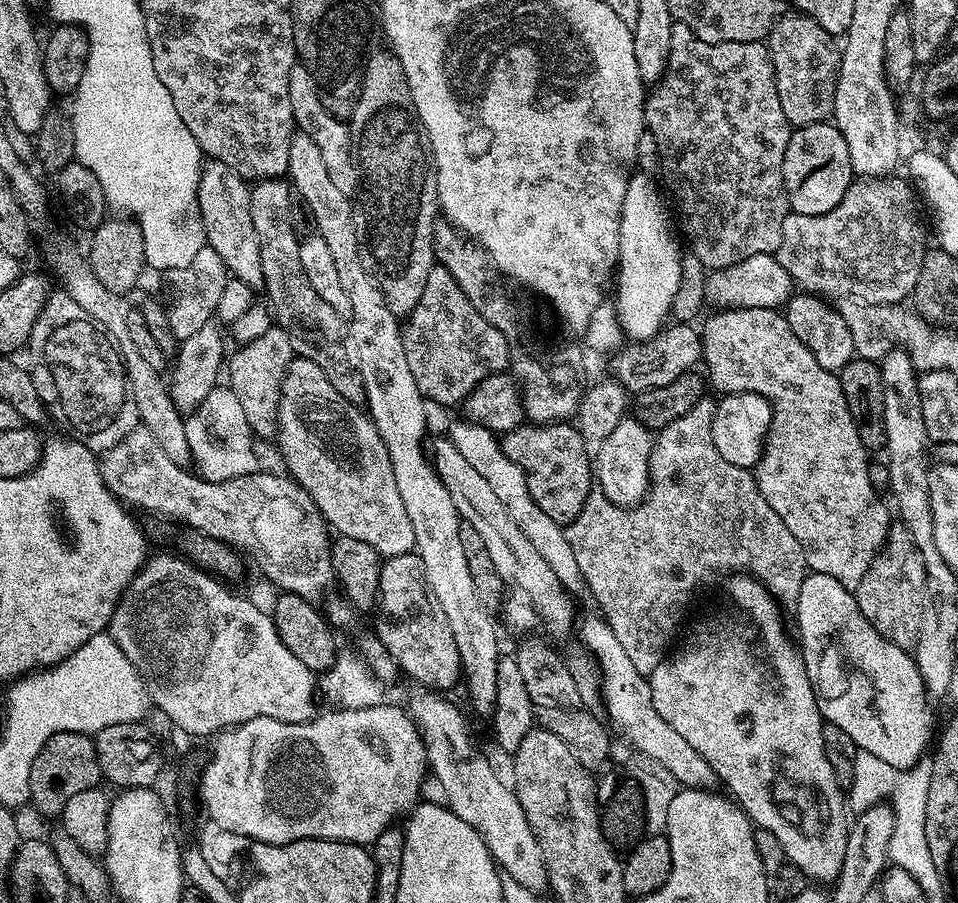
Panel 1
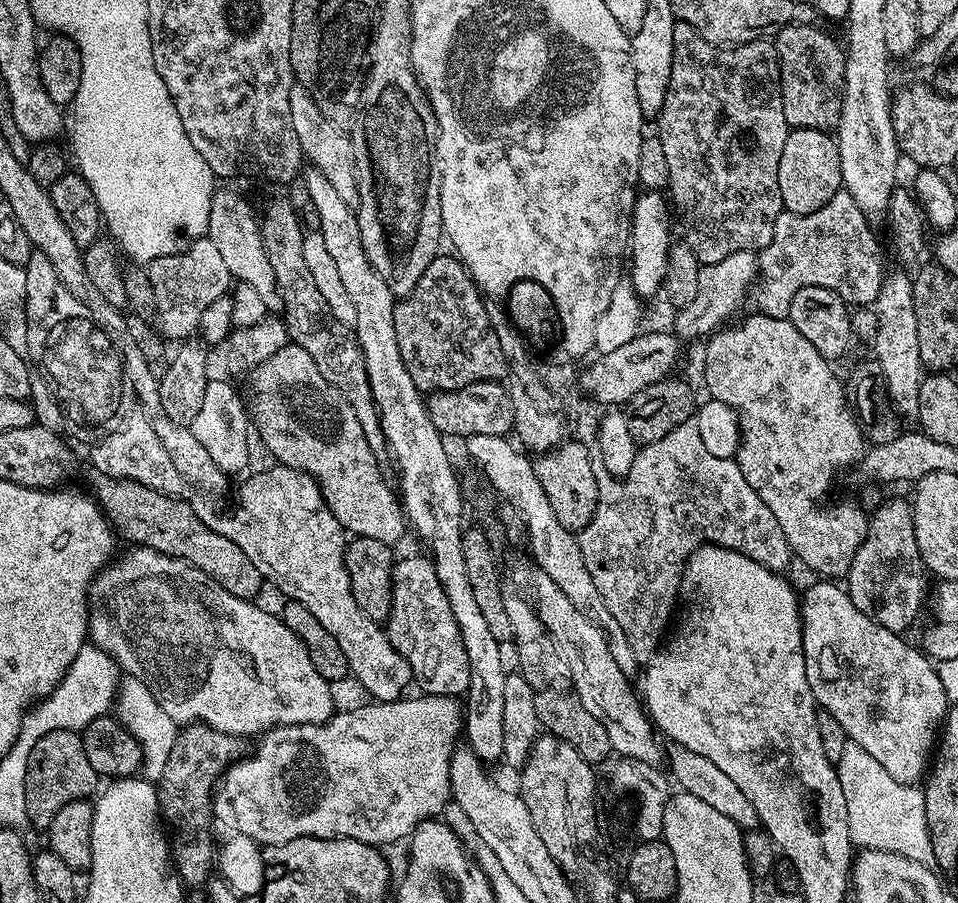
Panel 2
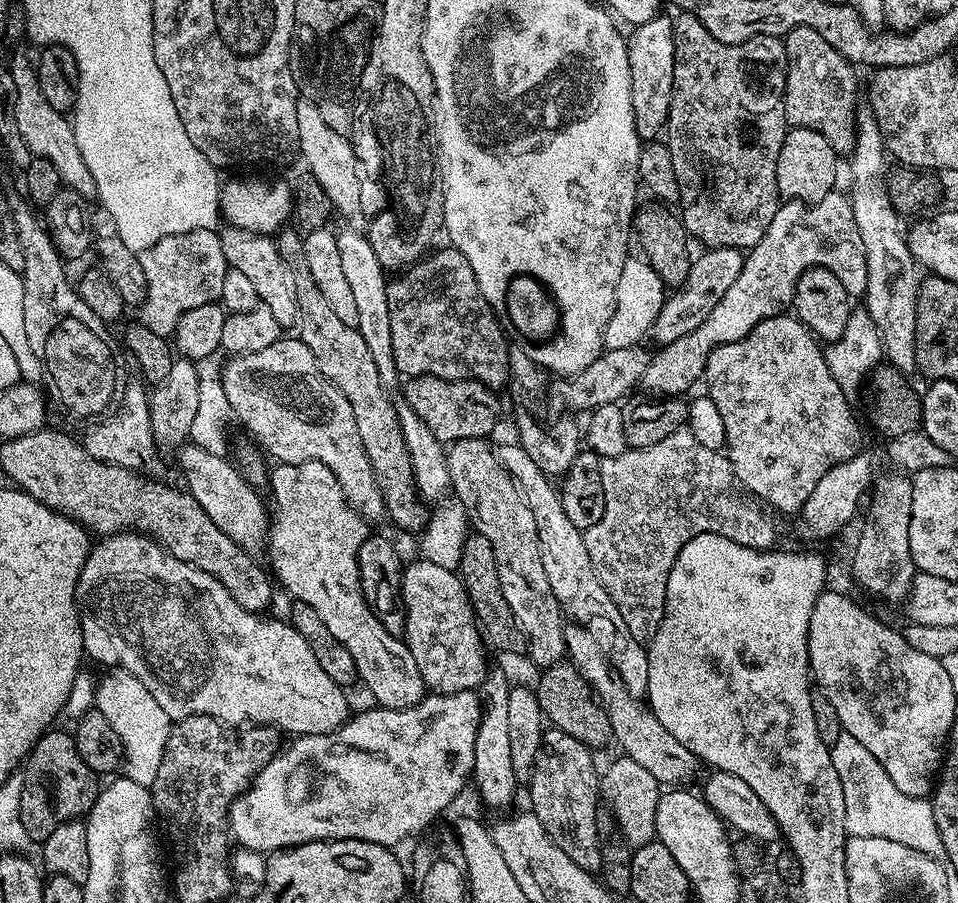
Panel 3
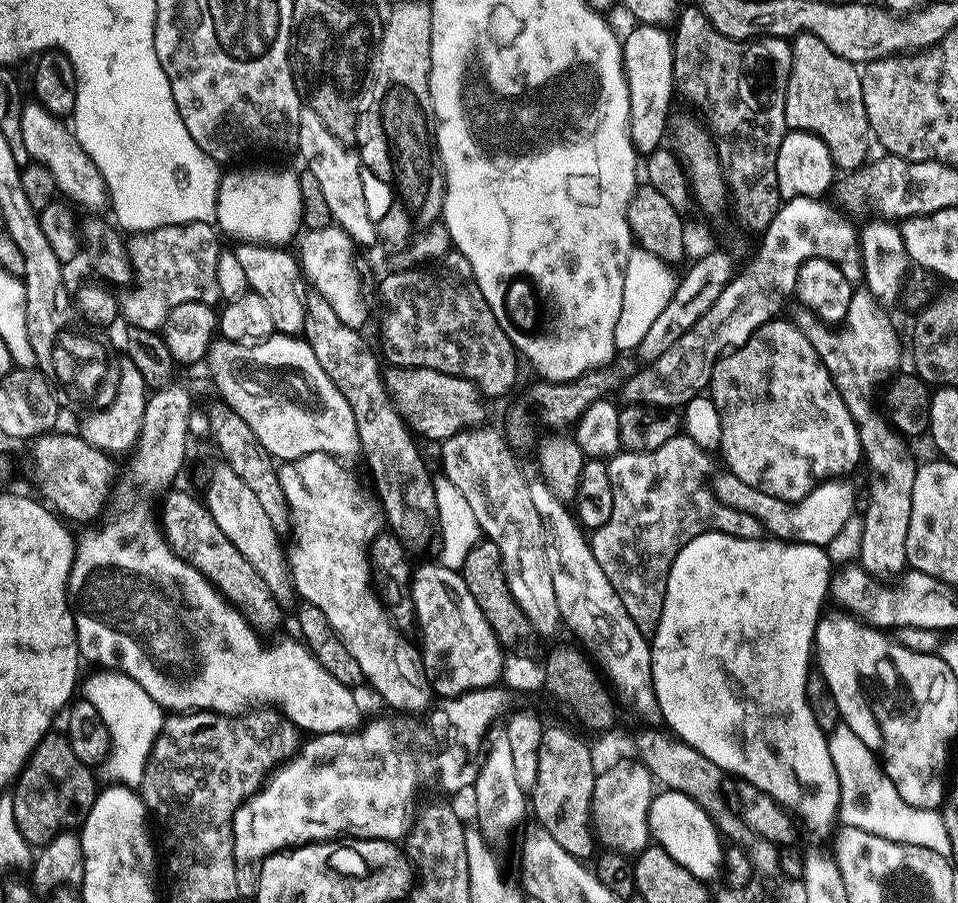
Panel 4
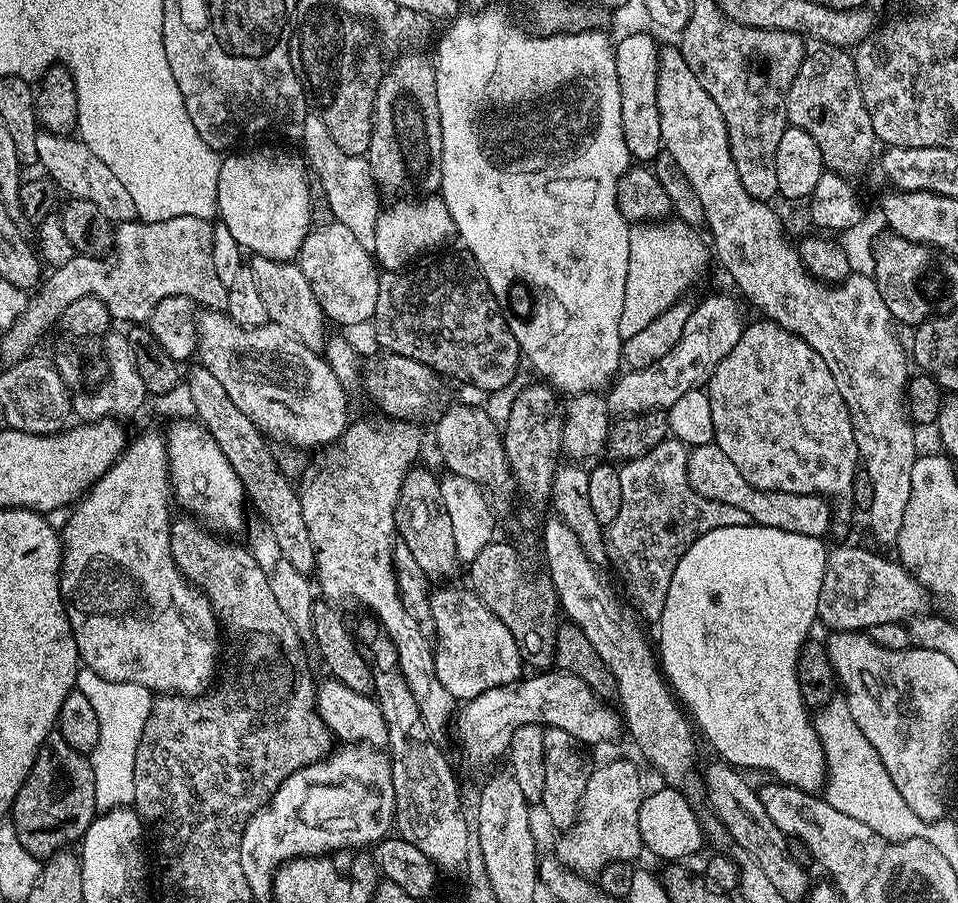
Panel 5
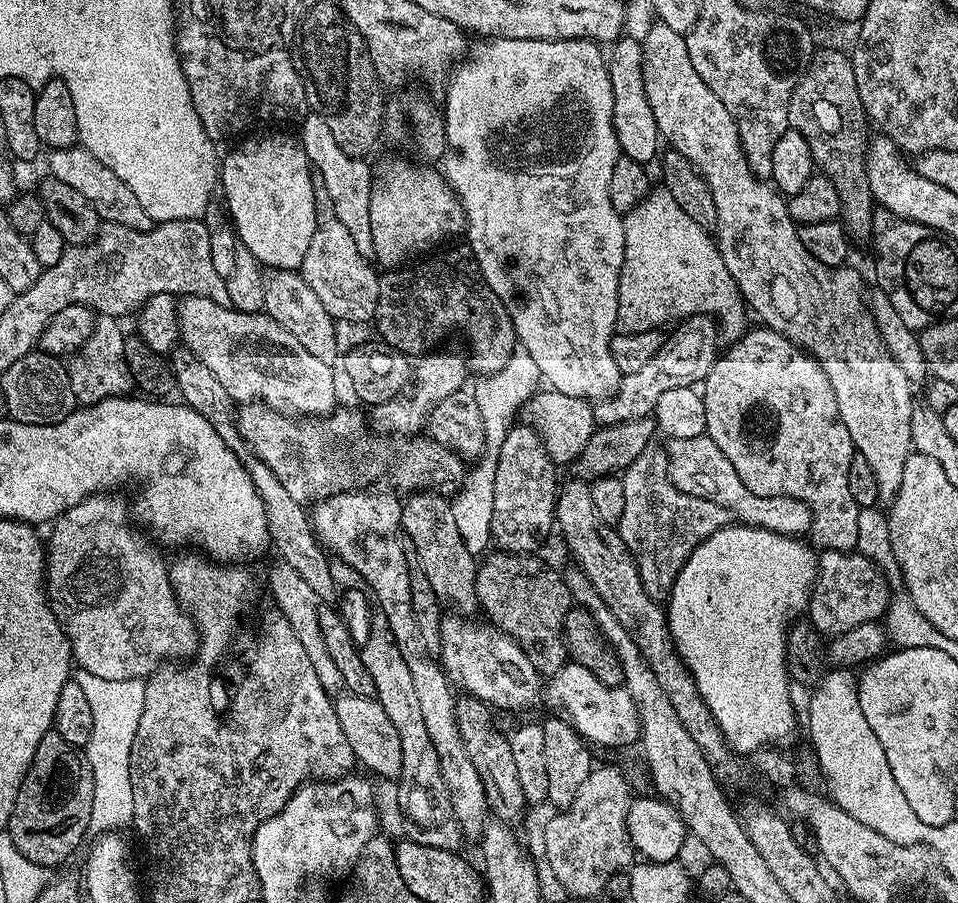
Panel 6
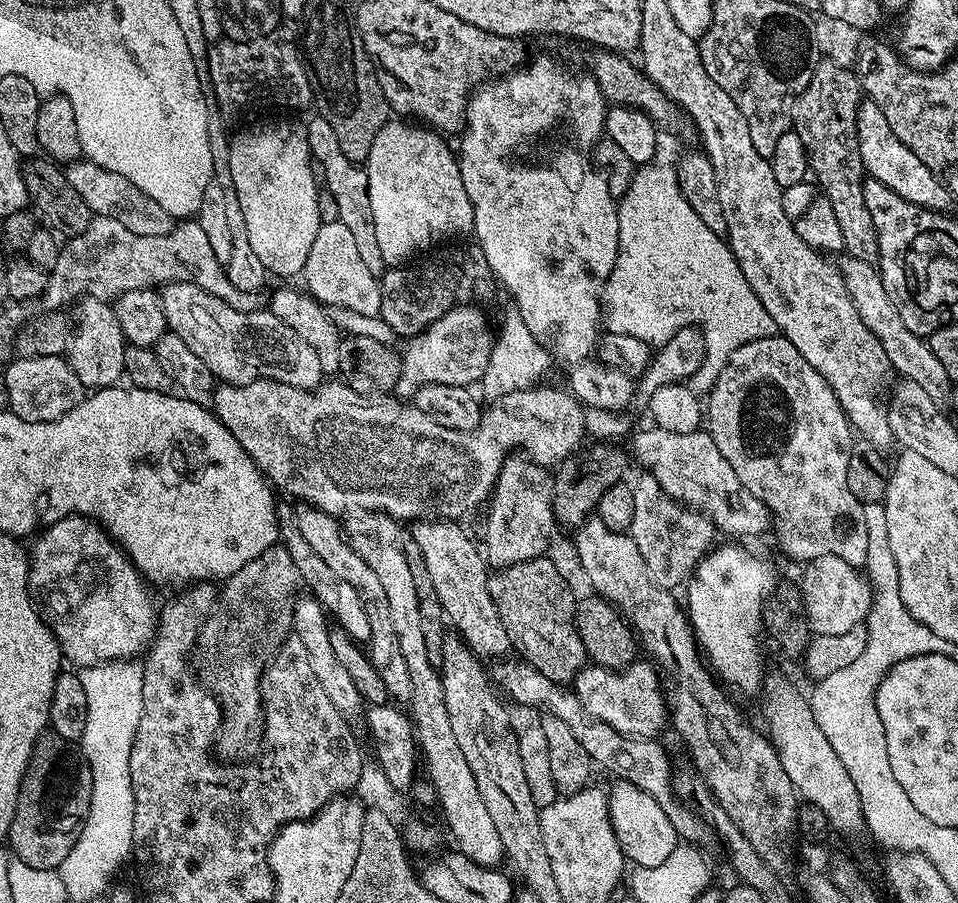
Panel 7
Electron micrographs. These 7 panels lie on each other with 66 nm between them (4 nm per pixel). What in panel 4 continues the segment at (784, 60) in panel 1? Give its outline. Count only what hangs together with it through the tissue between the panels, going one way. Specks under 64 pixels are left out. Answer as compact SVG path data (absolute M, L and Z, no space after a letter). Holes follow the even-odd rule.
M798 34L791 41L791 46L792 69L786 86L786 122L789 129L813 132L822 138L837 169L863 167L870 156L870 129L866 106L862 102L861 69L834 54L834 50L830 50L830 46L814 34Z

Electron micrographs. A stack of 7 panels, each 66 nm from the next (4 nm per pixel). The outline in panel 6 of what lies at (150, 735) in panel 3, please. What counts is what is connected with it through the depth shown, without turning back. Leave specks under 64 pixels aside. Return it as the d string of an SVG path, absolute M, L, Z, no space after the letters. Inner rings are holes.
M77 669L74 679L78 686L85 692L85 697L90 702L90 710L93 711L93 729L90 734L90 742L84 749L85 756L90 762L91 772L95 778L94 806L91 808L89 833L99 836L120 830L124 824L132 821L132 787L130 785L130 752L132 742L138 730L139 719L142 718L142 707L145 702L147 685L144 680L138 679L106 679L95 677L89 671Z

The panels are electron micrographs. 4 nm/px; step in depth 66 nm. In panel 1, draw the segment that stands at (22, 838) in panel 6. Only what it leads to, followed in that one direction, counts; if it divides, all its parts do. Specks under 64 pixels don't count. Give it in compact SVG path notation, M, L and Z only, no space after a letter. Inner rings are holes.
M56 733L39 745L30 766L28 794L40 812L63 813L66 802L84 788L101 783L100 767L96 761L96 745L91 735L82 733Z

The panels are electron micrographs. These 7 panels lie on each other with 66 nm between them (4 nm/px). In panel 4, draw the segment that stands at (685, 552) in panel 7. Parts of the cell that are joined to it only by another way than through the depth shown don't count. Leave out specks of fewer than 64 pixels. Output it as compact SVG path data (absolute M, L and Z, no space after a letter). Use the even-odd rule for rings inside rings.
M678 434L670 438L670 442L662 442L658 450L621 450L607 461L610 486L614 490L614 510L610 510L606 526L591 533L590 543L594 558L598 558L598 566L602 566L602 574L610 578L610 586L614 586L618 598L622 598L622 606L626 606L626 614L634 618L638 630L642 630L646 637L651 637L656 630L658 618L662 618L666 578L670 574L674 558L678 558L678 550L682 550L686 542L707 532L729 532L732 536L751 540L759 540L765 535L764 525L758 522L758 518L726 506L712 493L711 487L706 483L706 476L704 480L708 460L709 453L699 448L689 436Z

